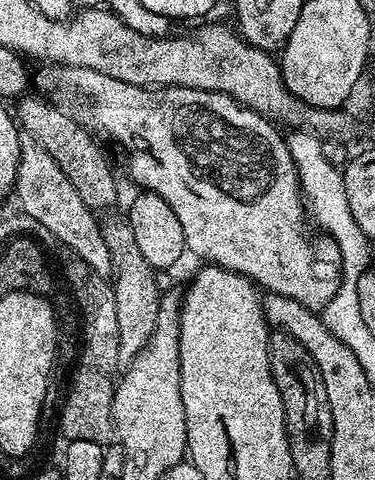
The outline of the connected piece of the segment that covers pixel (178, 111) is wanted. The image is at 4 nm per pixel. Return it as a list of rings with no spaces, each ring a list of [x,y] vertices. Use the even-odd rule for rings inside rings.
[[[45,64],[40,74],[35,74],[34,81],[40,85],[45,85],[48,89],[60,89],[65,85],[72,93],[77,93],[80,97],[85,97],[92,106],[88,113],[92,116],[92,121],[104,133],[109,133],[118,144],[124,148],[124,153],[128,156],[128,173],[132,176],[132,181],[141,190],[149,193],[162,195],[166,203],[170,203],[170,208],[174,210],[174,215],[178,215],[178,223],[182,223],[182,235],[189,254],[201,257],[201,262],[220,265],[224,269],[229,269],[235,273],[241,273],[243,277],[249,277],[261,290],[278,295],[286,295],[286,299],[298,299],[308,309],[317,311],[324,310],[334,299],[334,295],[340,289],[340,282],[344,271],[342,255],[338,243],[332,237],[319,235],[311,241],[308,233],[304,230],[304,217],[306,221],[306,202],[300,191],[300,176],[296,170],[294,159],[288,150],[288,142],[285,134],[267,117],[261,113],[256,113],[253,109],[240,105],[232,97],[224,93],[211,93],[201,89],[187,89],[186,87],[153,87],[143,89],[140,85],[122,83],[122,79],[110,79],[110,75],[102,75],[102,71],[90,71],[86,67],[74,67],[73,65]]]

